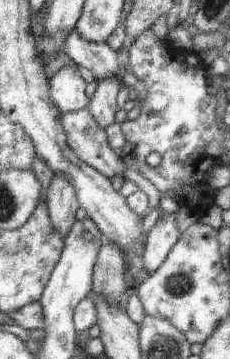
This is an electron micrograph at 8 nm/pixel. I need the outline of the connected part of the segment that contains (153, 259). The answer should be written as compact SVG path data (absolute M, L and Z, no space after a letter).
M165 214L147 235L146 266L152 275L169 259L181 237L175 214Z

